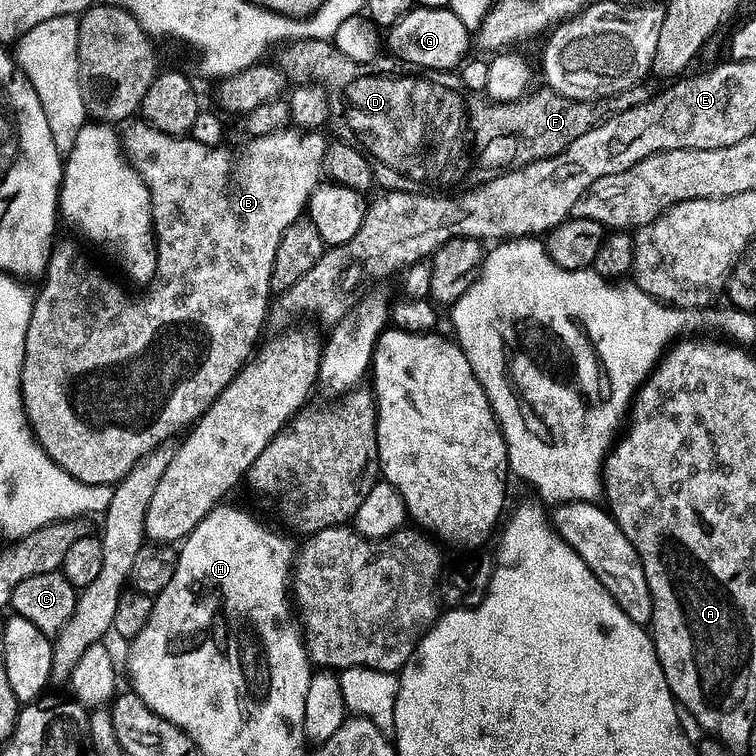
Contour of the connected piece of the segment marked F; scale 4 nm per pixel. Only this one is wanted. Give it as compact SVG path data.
M549 88L525 96L514 103L504 104L504 114L500 114L504 122L504 132L522 136L520 151L528 154L532 150L532 158L536 161L548 160L564 152L574 141L582 136L593 125L591 103L589 101L570 100Z

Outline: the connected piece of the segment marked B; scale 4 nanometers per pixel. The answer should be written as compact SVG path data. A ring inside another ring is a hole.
M136 122L132 129L122 136L123 154L128 163L136 169L144 180L152 199L152 223L154 225L154 239L158 254L158 270L145 296L131 296L116 280L111 280L100 268L95 268L84 256L76 253L76 248L68 244L53 251L52 261L48 263L48 270L43 277L44 289L38 292L32 305L30 330L26 334L26 362L22 370L22 394L24 395L24 409L28 415L28 426L32 430L36 441L44 447L44 452L59 468L64 468L78 482L83 484L117 485L134 471L137 464L141 464L151 452L165 447L179 432L187 433L209 410L214 402L222 395L232 381L244 371L246 365L253 359L260 335L264 332L264 323L270 320L269 313L248 312L248 284L256 288L256 296L260 300L271 301L272 279L276 273L276 259L278 246L282 246L282 238L290 226L305 215L309 207L309 200L321 187L320 175L325 175L325 156L328 152L329 141L323 140L320 134L304 134L299 131L283 130L272 136L255 137L249 139L241 156L227 152L227 147L217 149L200 145L191 138L167 136L162 134L151 124Z

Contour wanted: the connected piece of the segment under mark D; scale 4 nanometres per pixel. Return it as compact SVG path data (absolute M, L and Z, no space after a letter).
M369 74L352 82L344 97L344 102L348 104L346 122L359 138L359 145L375 163L394 168L415 182L424 179L448 188L452 184L457 184L456 176L445 176L445 172L452 166L454 158L460 152L460 144L458 144L458 136L462 132L460 100L458 96L452 96L452 92L448 94L440 88L438 90L430 88L428 78L412 78L404 75L383 77Z

